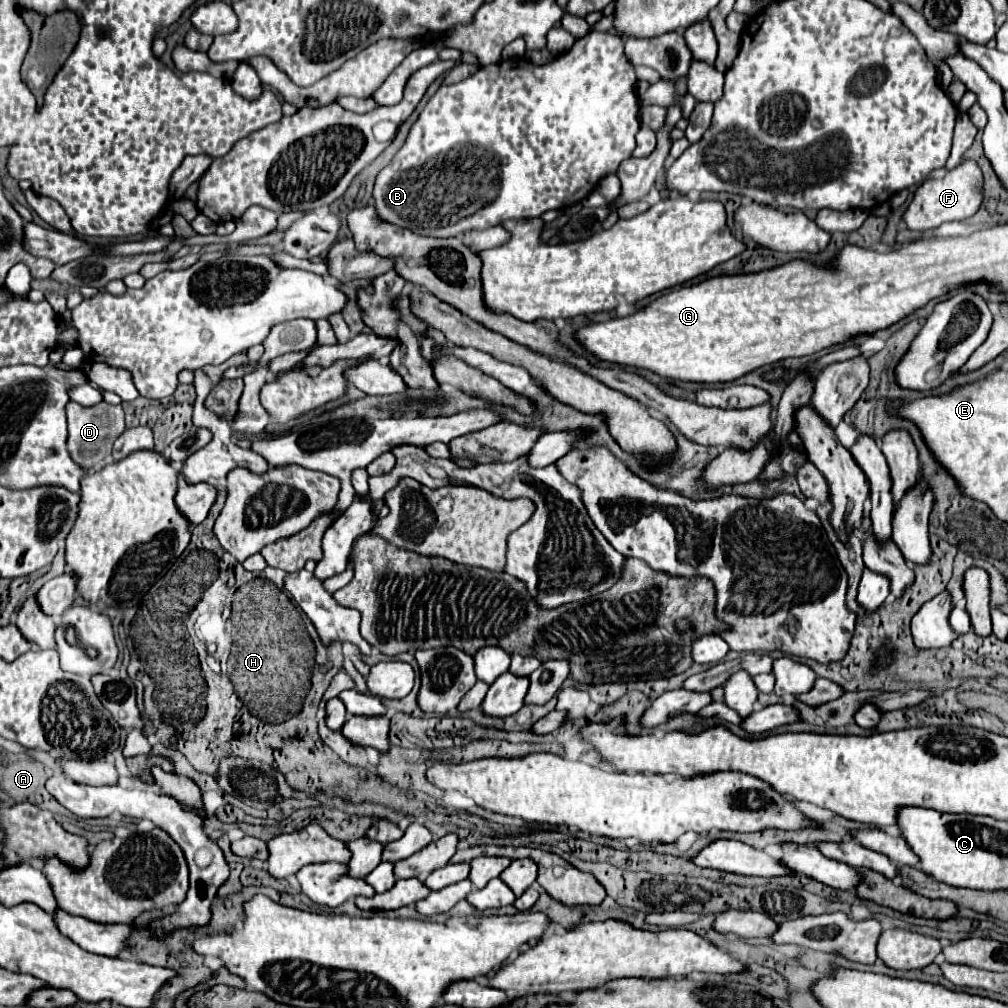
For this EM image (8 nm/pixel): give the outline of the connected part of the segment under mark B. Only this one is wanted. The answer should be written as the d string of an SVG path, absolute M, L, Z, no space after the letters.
M590 30L584 38L578 38L576 44L556 56L552 62L546 64L534 64L528 58L514 58L514 60L502 60L498 64L482 66L474 76L450 84L450 86L440 86L438 92L428 100L424 106L420 118L416 124L410 128L410 134L404 142L404 146L398 150L398 154L392 158L392 162L380 170L374 182L372 190L372 204L378 212L380 220L386 220L388 224L408 228L412 232L418 232L420 236L434 236L434 238L448 238L448 236L460 236L468 230L484 230L496 224L502 224L506 220L522 220L522 218L536 218L546 210L560 210L564 206L572 206L580 200L584 200L596 186L598 182L614 174L620 166L622 160L632 156L632 150L636 148L634 136L640 130L638 124L638 112L640 112L640 102L636 94L636 72L634 64L626 60L624 54L624 42L610 34L610 32L598 32Z

